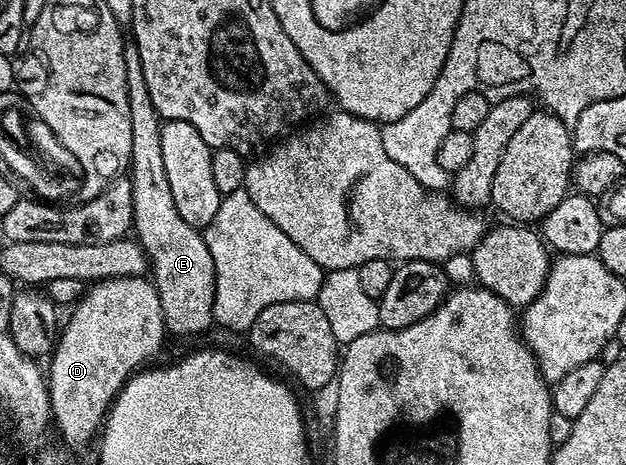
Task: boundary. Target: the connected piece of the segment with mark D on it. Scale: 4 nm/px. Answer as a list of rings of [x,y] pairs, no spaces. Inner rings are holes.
[[[119,276],[116,280],[95,281],[89,288],[92,289],[89,292],[87,289],[71,309],[72,317],[65,328],[63,325],[51,353],[52,365],[46,368],[54,428],[56,424],[65,441],[60,440],[68,446],[84,444],[95,432],[97,435],[101,431],[116,397],[120,395],[120,389],[128,383],[133,373],[147,365],[144,363],[159,350],[160,343],[166,337],[162,306],[151,279],[144,276]]]

